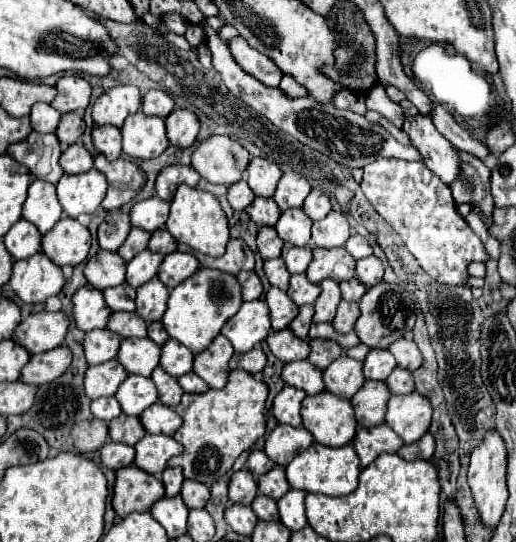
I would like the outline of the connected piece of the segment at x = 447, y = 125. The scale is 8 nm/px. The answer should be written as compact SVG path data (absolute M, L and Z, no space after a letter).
M431 103L429 119L431 119L433 125L437 127L437 131L439 131L445 139L449 139L453 145L457 145L461 151L467 151L467 153L471 153L471 155L475 155L475 157L479 157L479 159L483 159L483 157L489 153L487 145L483 145L481 141L475 141L475 139L455 121L455 117L453 117L445 107L441 107L441 105L437 105L437 103Z

